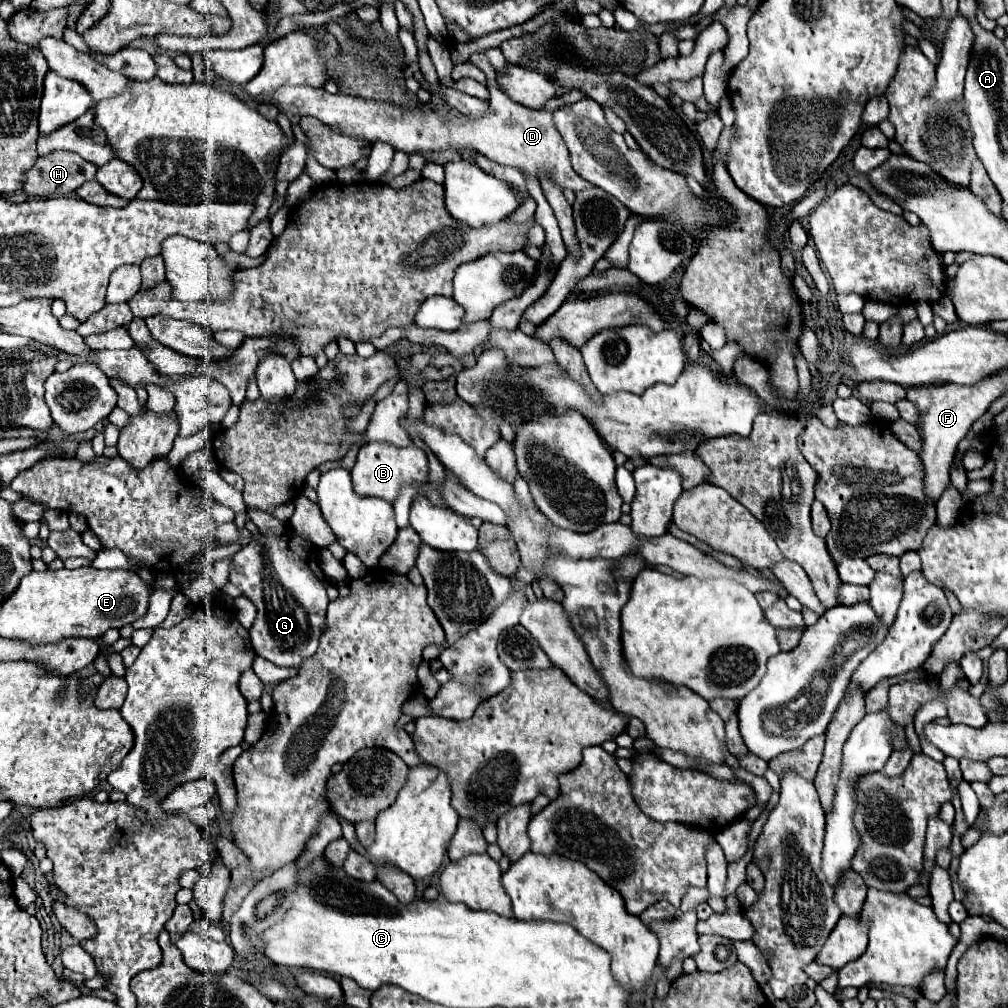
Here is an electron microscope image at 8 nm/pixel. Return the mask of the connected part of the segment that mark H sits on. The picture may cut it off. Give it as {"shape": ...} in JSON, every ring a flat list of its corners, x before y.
{"shape":[[51,152,39,156,33,168,25,172,23,192,39,198,61,198,73,194,81,184,95,180,97,166,75,152]]}

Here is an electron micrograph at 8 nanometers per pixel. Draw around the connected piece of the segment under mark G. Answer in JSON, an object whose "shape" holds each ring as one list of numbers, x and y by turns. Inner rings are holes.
{"shape":[[287,532,281,538,257,534,251,538,251,542,243,550,239,550,233,556,233,568,231,568,229,580,235,586,239,586,245,592,245,596,257,606,257,618,253,628,249,630,253,650,255,654,263,656,275,666,299,668,319,648,319,638,325,630,325,614,327,614,329,598,325,594,327,580,313,554,315,554,313,548,305,548,305,542,301,542,299,536,295,536,293,532]]}

